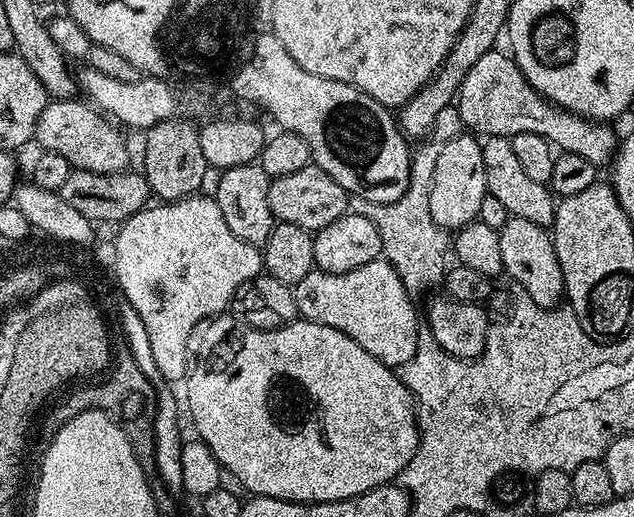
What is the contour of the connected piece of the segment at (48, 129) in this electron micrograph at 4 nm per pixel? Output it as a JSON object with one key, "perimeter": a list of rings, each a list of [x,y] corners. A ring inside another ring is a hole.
{"perimeter":[[[73,97],[47,101],[44,112],[40,112],[38,123],[34,129],[33,141],[42,145],[45,152],[56,152],[68,160],[68,164],[76,170],[100,172],[101,174],[120,174],[131,165],[130,150],[122,139],[123,131],[107,115],[99,112],[89,101],[74,102]]]}

